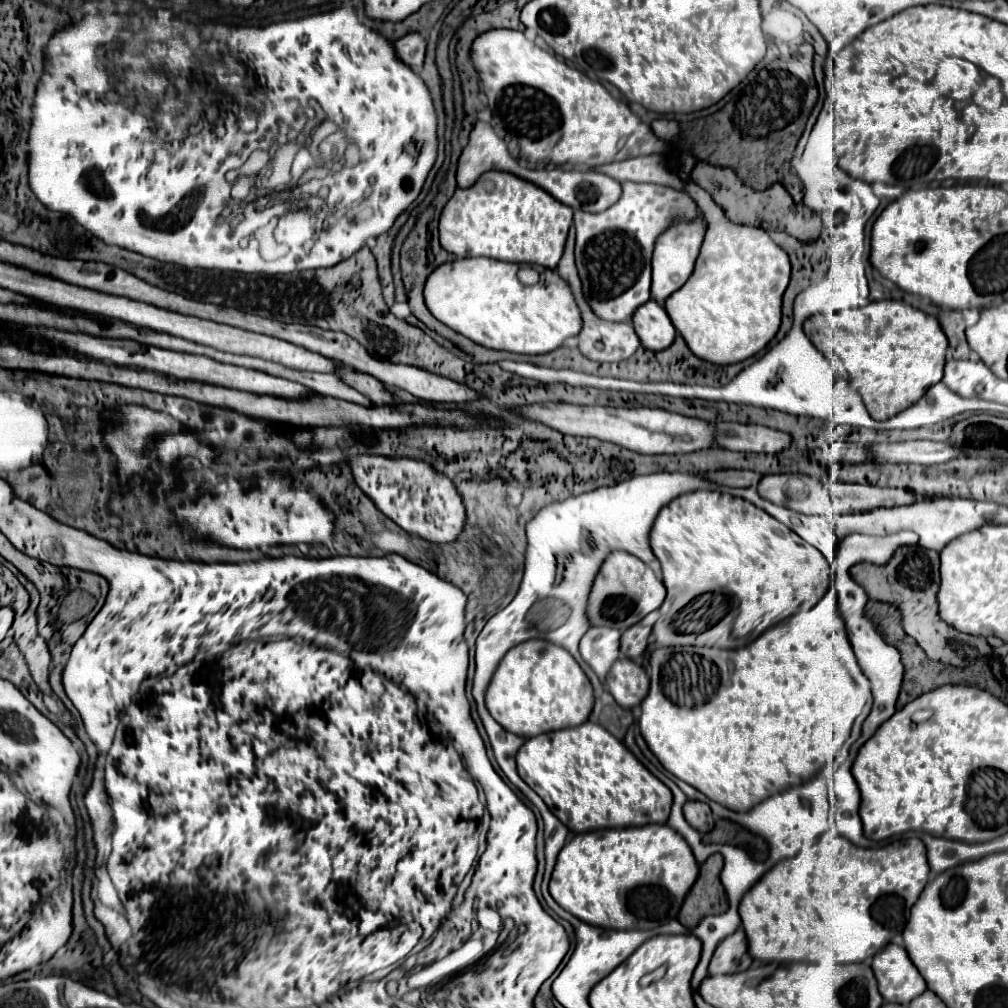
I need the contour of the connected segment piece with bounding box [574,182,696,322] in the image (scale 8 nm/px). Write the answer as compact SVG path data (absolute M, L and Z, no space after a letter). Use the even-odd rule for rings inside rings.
M624 182L620 200L600 214L574 212L576 268L592 312L608 322L630 320L636 308L650 300L650 258L656 238L676 220L692 222L694 216L696 204L688 194L636 182Z

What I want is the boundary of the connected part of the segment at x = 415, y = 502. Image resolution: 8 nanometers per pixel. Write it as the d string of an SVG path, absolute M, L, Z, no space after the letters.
M360 454L348 458L356 484L374 500L378 510L392 518L406 532L430 542L454 542L464 526L466 514L460 494L450 478L418 460L390 460L380 454Z

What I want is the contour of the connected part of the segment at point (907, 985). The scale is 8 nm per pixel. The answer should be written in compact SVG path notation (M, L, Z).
M888 944L872 962L878 990L886 1002L910 1004L926 990L926 982L902 946Z

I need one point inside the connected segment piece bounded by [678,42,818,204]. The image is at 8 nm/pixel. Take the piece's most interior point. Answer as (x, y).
(755, 131)

